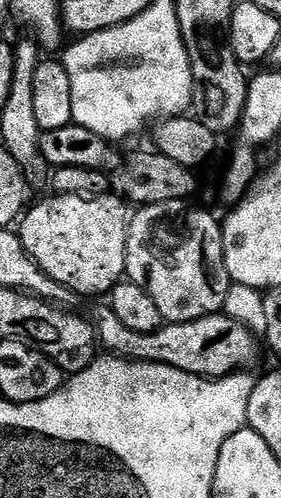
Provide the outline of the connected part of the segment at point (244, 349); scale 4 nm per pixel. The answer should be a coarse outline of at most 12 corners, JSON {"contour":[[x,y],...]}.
{"contour":[[108,307],[92,316],[101,348],[197,377],[258,357],[252,330],[225,312],[132,331]]}

